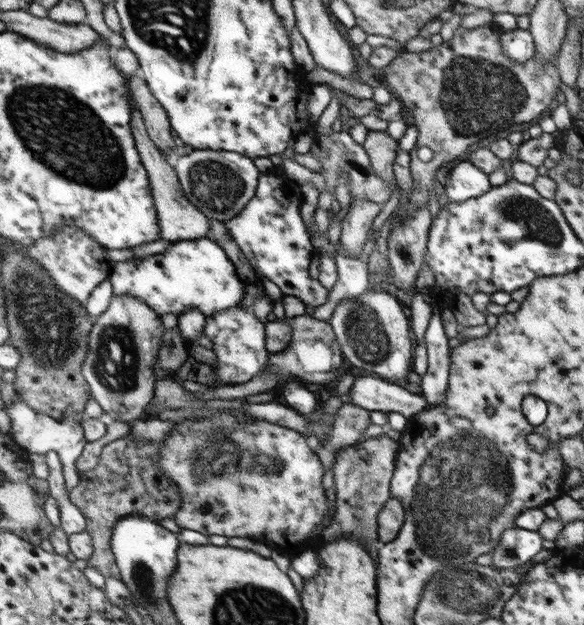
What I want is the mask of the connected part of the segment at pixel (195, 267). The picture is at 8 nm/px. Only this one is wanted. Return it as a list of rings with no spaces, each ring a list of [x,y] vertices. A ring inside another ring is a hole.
[[[206,236],[173,242],[163,253],[112,262],[109,279],[113,295],[135,296],[149,304],[158,315],[172,313],[179,316],[188,309],[198,309],[202,315],[210,317],[218,311],[235,307],[246,297],[242,289],[244,281],[236,277],[230,259],[222,247]]]

